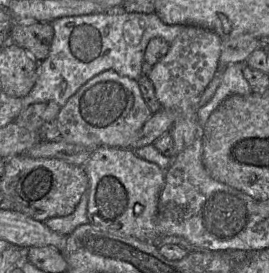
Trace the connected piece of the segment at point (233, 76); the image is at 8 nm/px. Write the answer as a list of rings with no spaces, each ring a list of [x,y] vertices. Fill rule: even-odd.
[[[233,63],[224,69],[222,81],[213,97],[198,113],[199,125],[202,127],[208,121],[212,112],[228,97],[232,95],[250,95],[251,87],[243,75],[245,63]]]

